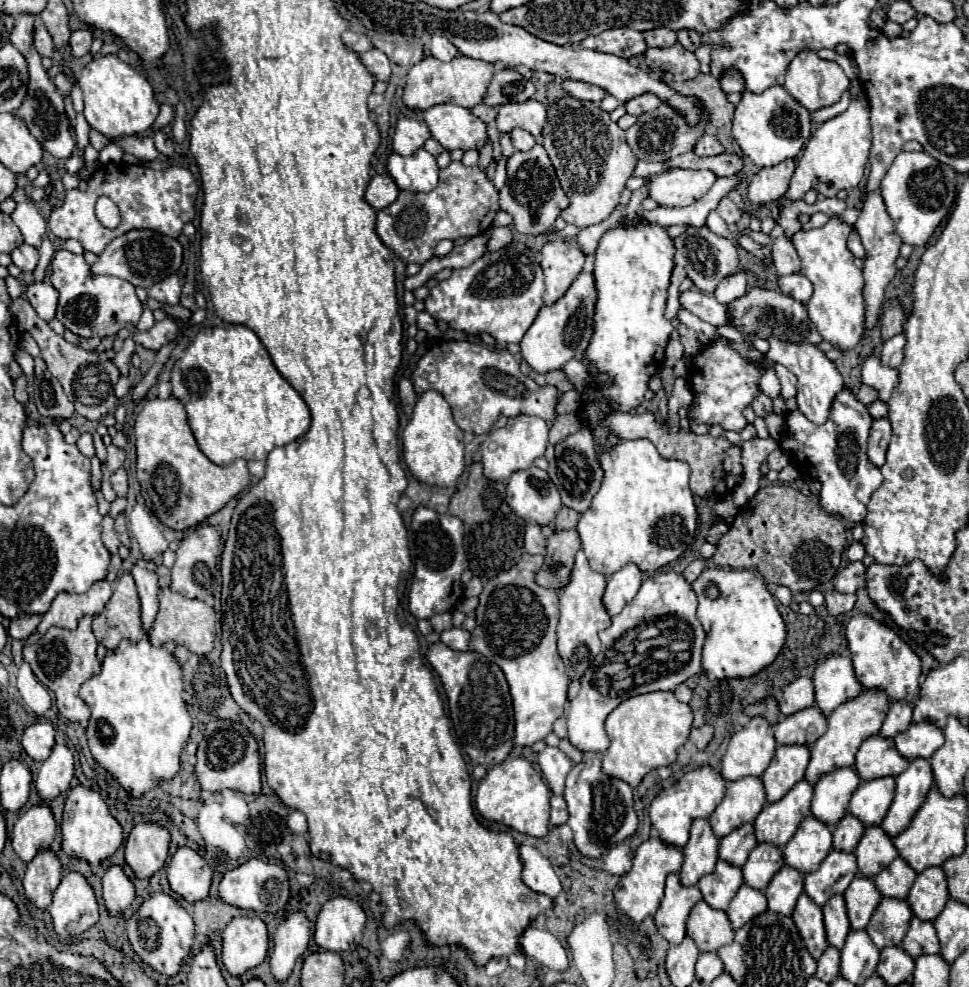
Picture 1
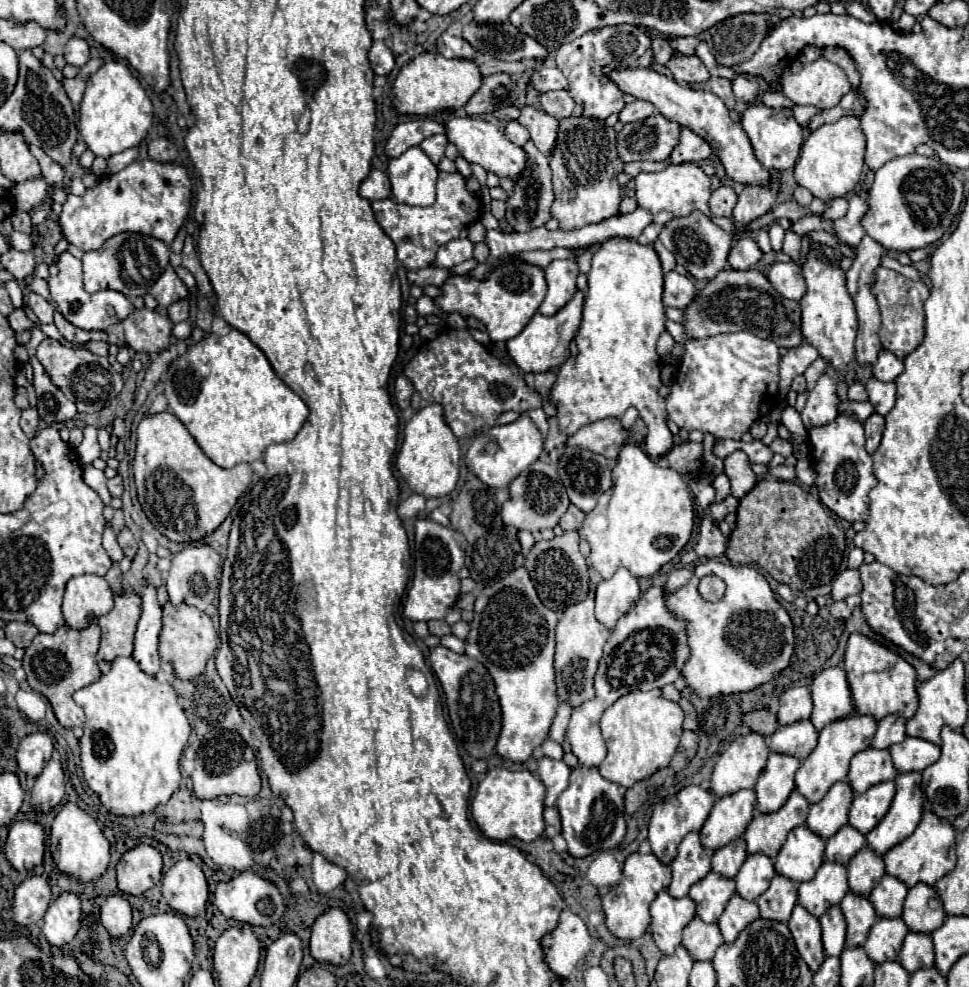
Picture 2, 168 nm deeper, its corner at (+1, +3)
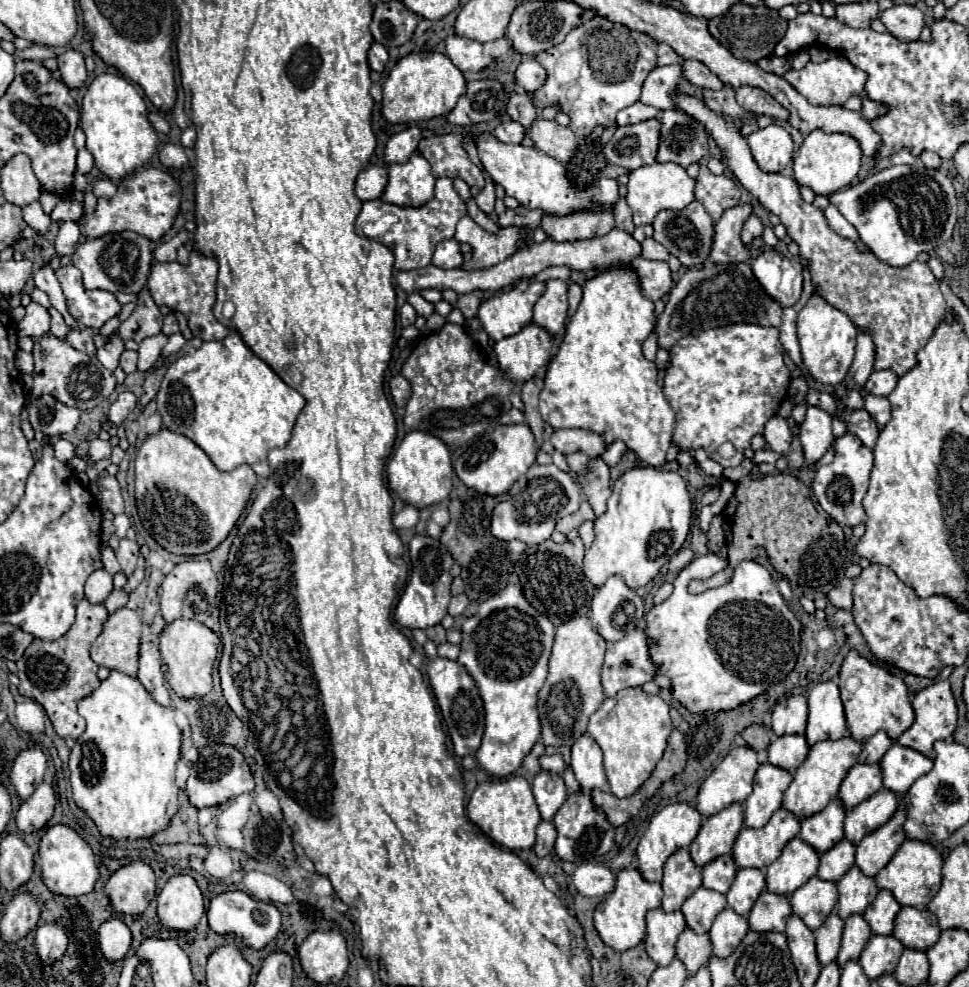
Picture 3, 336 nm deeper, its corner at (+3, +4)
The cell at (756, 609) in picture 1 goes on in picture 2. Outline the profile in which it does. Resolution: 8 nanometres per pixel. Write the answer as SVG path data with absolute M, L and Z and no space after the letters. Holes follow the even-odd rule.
M705 559L693 569L693 577L685 587L669 593L667 609L687 621L689 659L681 675L687 687L701 699L715 695L731 695L751 691L773 681L791 661L795 635L789 613L775 599L767 579L753 565L731 565ZM705 575L717 575L725 583L725 595L719 601L697 601L697 585Z

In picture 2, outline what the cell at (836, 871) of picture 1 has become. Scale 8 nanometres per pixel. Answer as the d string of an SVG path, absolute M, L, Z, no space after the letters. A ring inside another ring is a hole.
M825 861L815 879L799 885L799 905L803 905L813 917L821 917L829 907L839 905L849 891L847 869L839 863Z

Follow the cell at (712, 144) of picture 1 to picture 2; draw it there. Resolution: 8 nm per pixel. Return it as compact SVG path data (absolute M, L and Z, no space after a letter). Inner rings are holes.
M681 127L681 139L669 157L671 163L699 163L711 155L711 147L697 133Z

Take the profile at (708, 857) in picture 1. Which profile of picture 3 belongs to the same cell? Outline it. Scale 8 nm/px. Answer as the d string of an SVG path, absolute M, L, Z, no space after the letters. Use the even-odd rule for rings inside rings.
M679 848L665 862L663 910L679 910L681 904L701 886L701 868L693 862L687 848Z

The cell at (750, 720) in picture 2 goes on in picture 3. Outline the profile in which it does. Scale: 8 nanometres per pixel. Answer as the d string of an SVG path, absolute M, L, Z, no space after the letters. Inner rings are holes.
M753 724L753 726L747 726L741 736L745 738L745 742L753 748L753 750L761 750L761 748L767 748L771 738L773 738L773 730L763 726L763 724Z

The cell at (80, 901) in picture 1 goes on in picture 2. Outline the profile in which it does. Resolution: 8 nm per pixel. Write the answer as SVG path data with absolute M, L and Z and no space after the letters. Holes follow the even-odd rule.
M61 893L59 899L51 901L45 917L41 933L49 941L49 945L61 947L71 943L79 931L81 919L81 901L73 893Z

